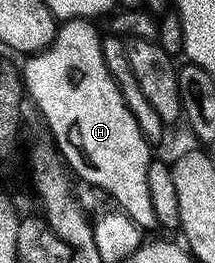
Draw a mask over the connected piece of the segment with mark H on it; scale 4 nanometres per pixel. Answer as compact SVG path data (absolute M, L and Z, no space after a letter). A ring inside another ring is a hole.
M78 18L66 20L60 25L51 42L42 52L32 53L29 61L23 64L23 79L28 99L33 99L35 107L41 111L45 124L49 127L52 143L65 161L68 171L74 177L94 184L101 192L106 192L118 209L125 212L142 230L156 229L154 207L151 206L150 191L147 184L148 166L151 161L151 145L146 140L143 130L139 130L139 122L135 122L135 114L127 110L127 102L123 102L123 94L111 78L111 70L107 70L107 62L103 58L101 45L102 33L92 19Z

